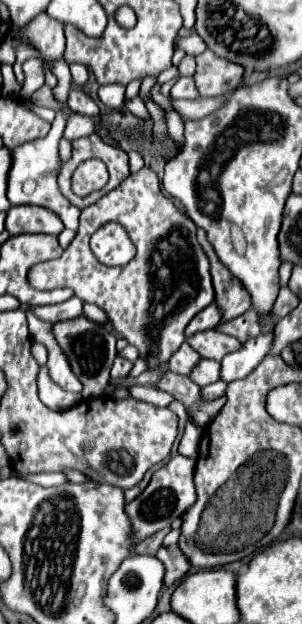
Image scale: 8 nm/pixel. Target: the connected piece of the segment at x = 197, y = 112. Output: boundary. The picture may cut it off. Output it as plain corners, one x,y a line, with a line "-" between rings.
200,99
195,100
173,100
174,108
179,111
182,120
198,120
206,115
210,115
212,111
216,111
216,107
220,107
220,103
224,103
224,99

